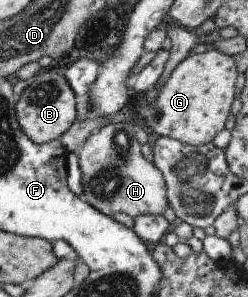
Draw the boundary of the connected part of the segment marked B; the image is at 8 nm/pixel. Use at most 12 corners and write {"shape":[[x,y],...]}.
{"shape":[[43,71],[18,97],[20,127],[37,144],[78,120],[73,87]]}

